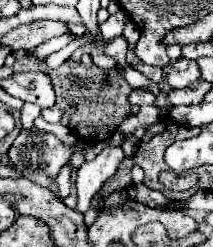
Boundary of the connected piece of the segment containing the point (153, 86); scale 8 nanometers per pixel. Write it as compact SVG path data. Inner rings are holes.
M117 66L118 72L128 81L132 87L148 87L150 91L154 92L154 95L157 97L159 94L159 87L158 84L149 80L147 77L145 77L142 73L139 71L133 69L130 66Z

